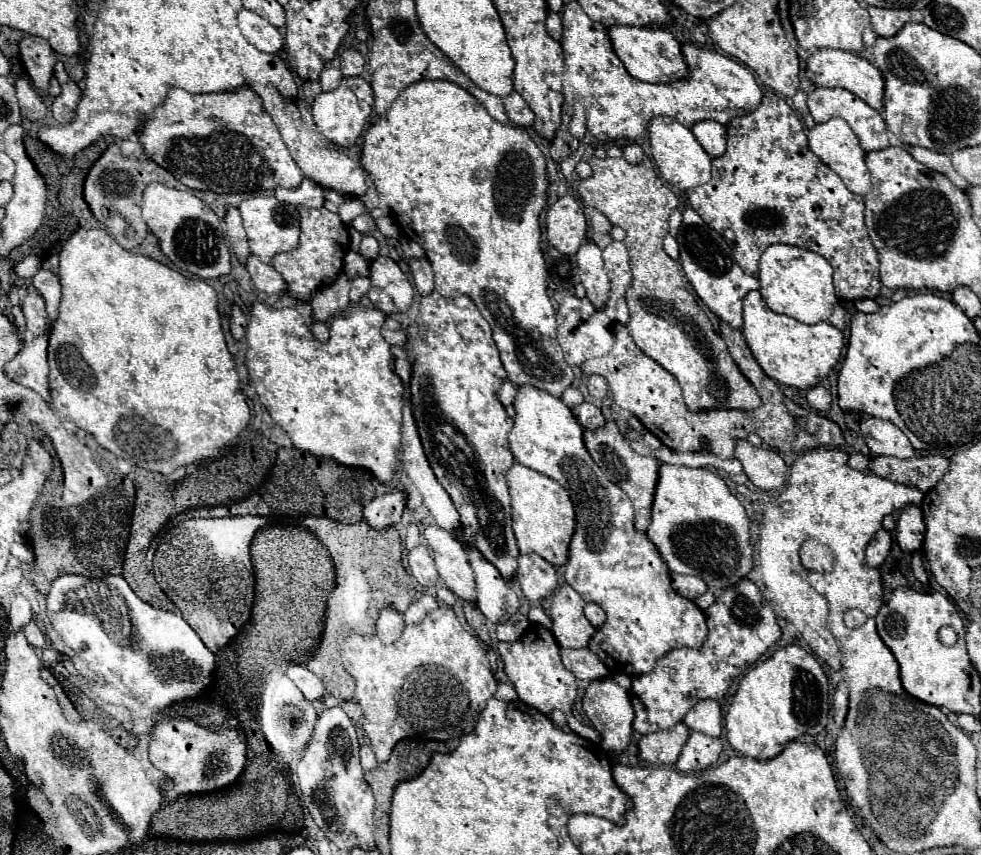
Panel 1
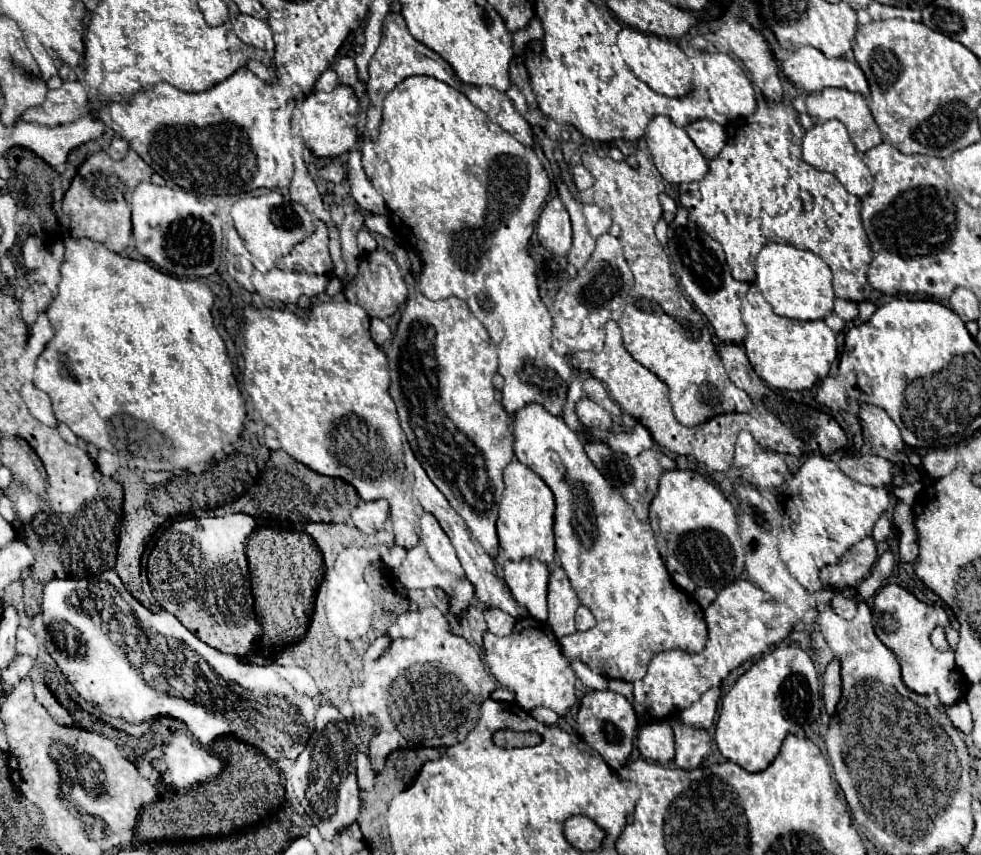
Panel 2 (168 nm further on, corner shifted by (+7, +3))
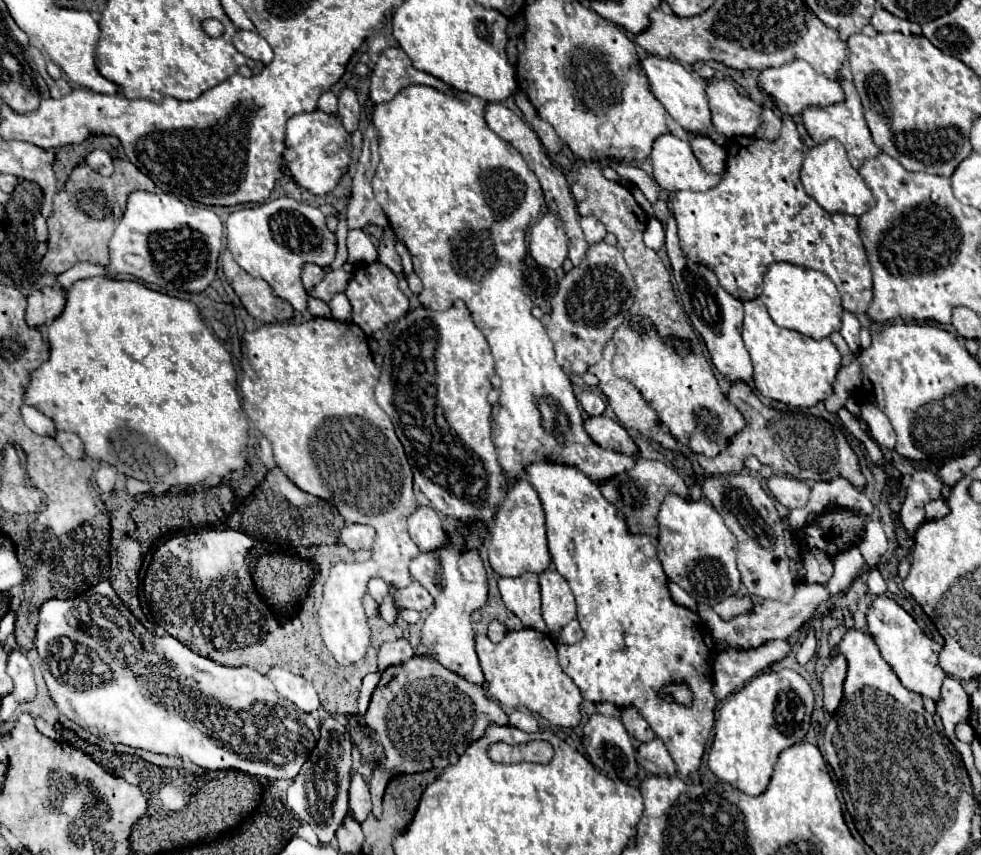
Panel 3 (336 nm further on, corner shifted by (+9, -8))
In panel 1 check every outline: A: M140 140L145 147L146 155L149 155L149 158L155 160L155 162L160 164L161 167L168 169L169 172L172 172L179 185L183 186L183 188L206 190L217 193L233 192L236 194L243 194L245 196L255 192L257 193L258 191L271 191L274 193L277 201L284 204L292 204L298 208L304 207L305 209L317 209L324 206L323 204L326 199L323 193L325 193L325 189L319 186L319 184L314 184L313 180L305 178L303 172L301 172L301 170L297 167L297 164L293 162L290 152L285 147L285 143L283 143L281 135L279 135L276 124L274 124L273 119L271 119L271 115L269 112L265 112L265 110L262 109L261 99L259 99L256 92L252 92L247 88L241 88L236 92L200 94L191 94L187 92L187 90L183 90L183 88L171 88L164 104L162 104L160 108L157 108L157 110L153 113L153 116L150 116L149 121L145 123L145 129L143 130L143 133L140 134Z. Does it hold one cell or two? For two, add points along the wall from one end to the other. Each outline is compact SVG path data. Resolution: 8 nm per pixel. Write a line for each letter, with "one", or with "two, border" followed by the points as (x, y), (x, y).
A: two, border (304, 177), (297, 187), (277, 186), (273, 191)

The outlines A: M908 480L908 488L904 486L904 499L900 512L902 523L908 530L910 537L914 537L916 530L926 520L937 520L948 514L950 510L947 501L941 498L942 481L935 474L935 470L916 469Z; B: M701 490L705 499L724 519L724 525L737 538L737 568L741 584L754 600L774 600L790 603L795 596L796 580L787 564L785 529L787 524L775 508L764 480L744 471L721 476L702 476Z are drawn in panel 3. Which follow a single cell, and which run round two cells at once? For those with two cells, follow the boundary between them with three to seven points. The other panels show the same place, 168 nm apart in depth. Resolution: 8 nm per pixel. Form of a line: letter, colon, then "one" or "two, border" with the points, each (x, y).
A: two, border (940, 497), (931, 499), (924, 505), (924, 516), (926, 519)
B: one

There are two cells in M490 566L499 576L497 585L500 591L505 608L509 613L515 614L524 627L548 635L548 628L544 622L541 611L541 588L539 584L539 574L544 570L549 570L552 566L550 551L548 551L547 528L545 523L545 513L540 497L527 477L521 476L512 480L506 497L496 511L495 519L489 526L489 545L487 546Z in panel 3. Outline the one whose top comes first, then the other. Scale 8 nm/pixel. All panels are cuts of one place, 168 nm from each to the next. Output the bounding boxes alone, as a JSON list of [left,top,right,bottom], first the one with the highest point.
[[487,477,552,577],[497,572,548,635]]

